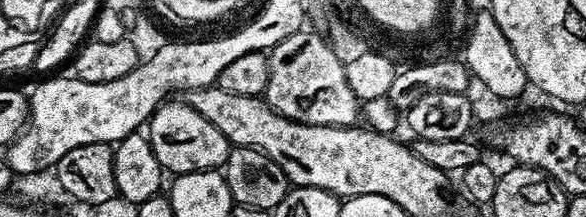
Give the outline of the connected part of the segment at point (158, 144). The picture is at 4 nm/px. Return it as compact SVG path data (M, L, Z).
M166 101L162 103L154 111L153 116L149 118L147 124L149 144L157 160L161 162L162 168L166 172L173 171L174 176L186 175L192 171L216 171L224 168L231 150L229 139L223 137L223 133L219 133L219 129L215 129L215 125L211 125L211 121L207 121L207 117L199 117L199 113L195 113L195 109L191 109L188 103L184 101L172 102Z

